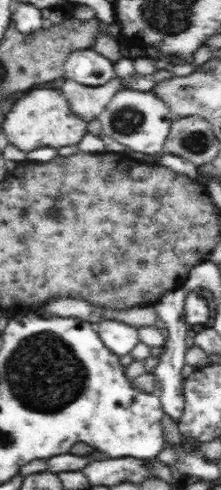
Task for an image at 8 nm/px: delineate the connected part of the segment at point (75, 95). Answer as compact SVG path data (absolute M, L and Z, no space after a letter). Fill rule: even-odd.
M115 78L98 86L83 85L72 79L65 79L60 92L67 97L71 111L79 119L89 123L107 109L111 98L121 89L121 84Z

